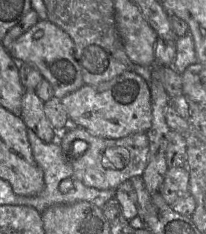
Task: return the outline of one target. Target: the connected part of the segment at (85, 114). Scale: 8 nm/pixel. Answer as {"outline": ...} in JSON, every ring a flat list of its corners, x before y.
{"outline":[[134,72,97,85,84,85,61,99,69,116,70,126,86,129,90,134,119,139,136,133,146,133,152,123,152,104,149,84]]}

